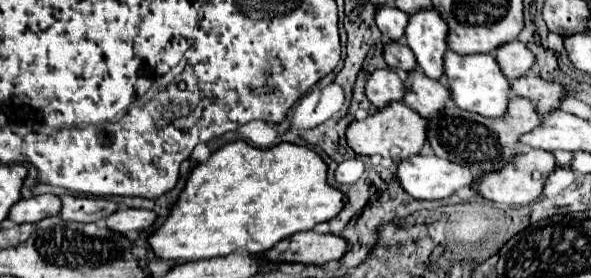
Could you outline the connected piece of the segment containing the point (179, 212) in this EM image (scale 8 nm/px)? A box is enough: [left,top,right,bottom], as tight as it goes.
[148,140,348,260]

